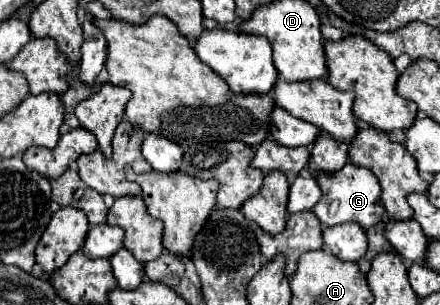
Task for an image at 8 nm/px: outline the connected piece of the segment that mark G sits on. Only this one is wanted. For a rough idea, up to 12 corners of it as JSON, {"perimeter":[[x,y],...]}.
{"perimeter":[[347,162],[313,174],[323,196],[313,212],[323,226],[383,216],[381,186],[369,168]]}

